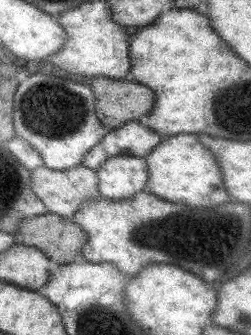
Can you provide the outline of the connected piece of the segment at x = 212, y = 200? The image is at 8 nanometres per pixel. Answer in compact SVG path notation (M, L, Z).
M191 134L167 136L144 157L148 168L148 179L144 190L167 202L185 205L186 207L217 206L231 198L224 187L222 172L215 155L199 143Z

